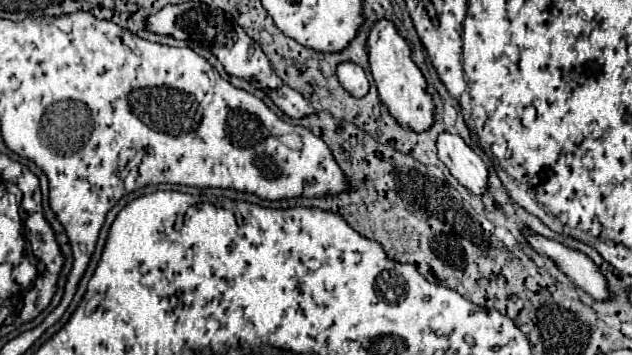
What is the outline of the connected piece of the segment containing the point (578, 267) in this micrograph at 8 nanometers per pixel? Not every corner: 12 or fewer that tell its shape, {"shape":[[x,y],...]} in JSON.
{"shape":[[525,231],[537,253],[551,257],[593,299],[611,297],[587,255]]}

